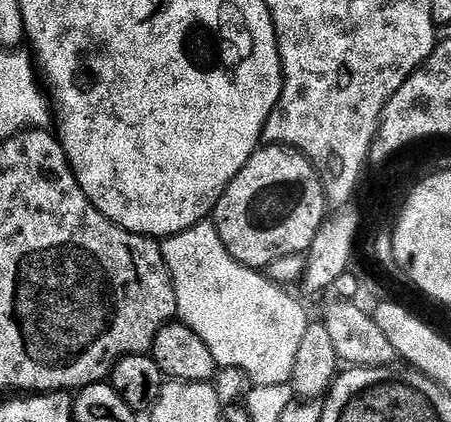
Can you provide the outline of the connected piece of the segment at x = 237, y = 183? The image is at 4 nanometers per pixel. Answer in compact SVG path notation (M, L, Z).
M264 144L228 183L227 190L215 204L213 224L233 259L251 269L263 271L273 263L273 259L281 259L281 255L306 254L328 220L327 209L327 192L313 162L290 145Z

